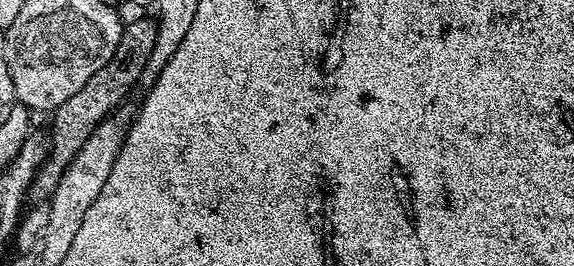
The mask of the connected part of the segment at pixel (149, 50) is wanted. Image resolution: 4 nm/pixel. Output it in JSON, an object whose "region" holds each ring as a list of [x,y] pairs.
{"region":[[[154,19],[128,23],[113,58],[109,58],[109,62],[105,62],[105,66],[101,66],[101,70],[97,70],[97,74],[93,74],[93,78],[89,78],[89,82],[85,82],[85,86],[81,86],[77,94],[73,94],[73,98],[61,102],[61,106],[55,109],[50,117],[51,140],[49,136],[47,160],[39,167],[31,183],[29,196],[32,201],[50,201],[65,170],[71,165],[81,146],[85,146],[89,134],[93,134],[93,130],[97,130],[97,126],[112,115],[111,111],[134,90],[135,83],[138,85],[142,81],[149,54],[153,54],[153,42],[157,42],[158,29],[159,25]]]}

